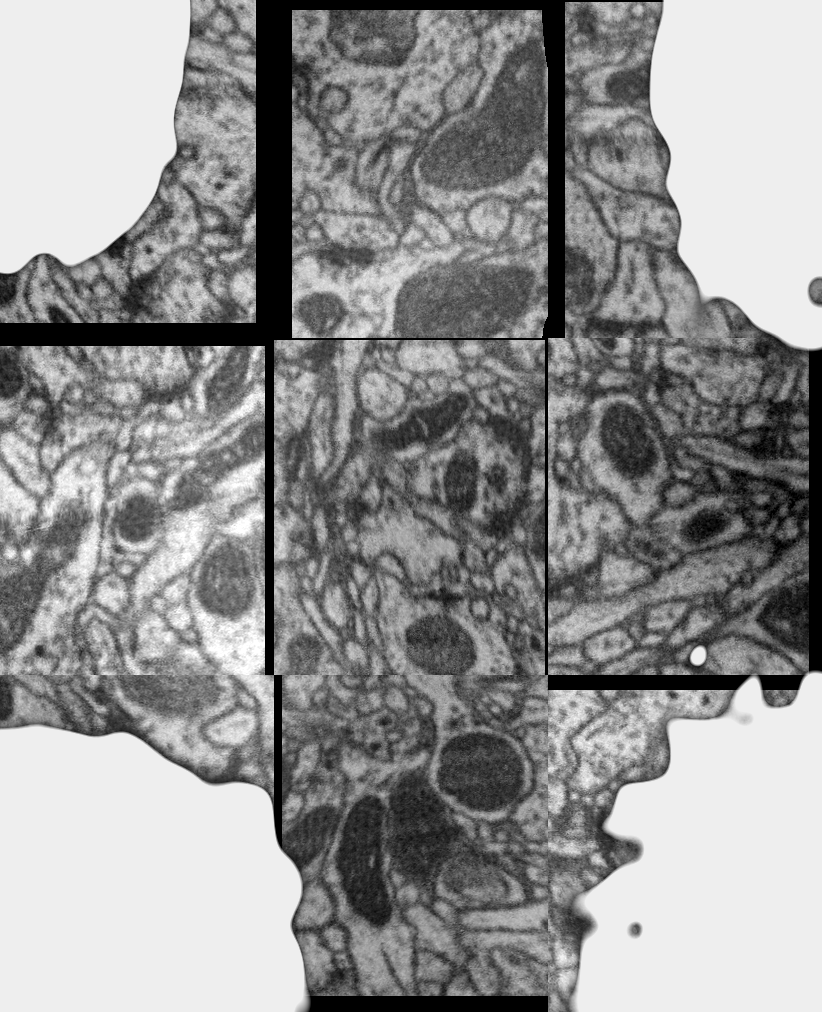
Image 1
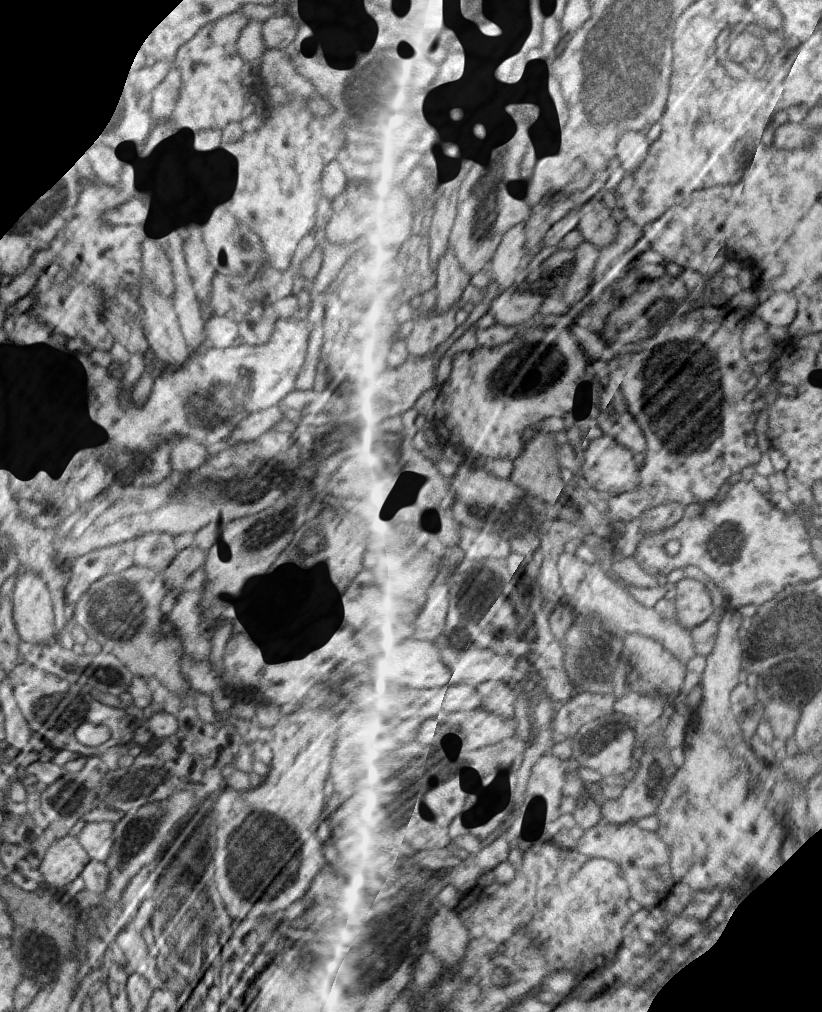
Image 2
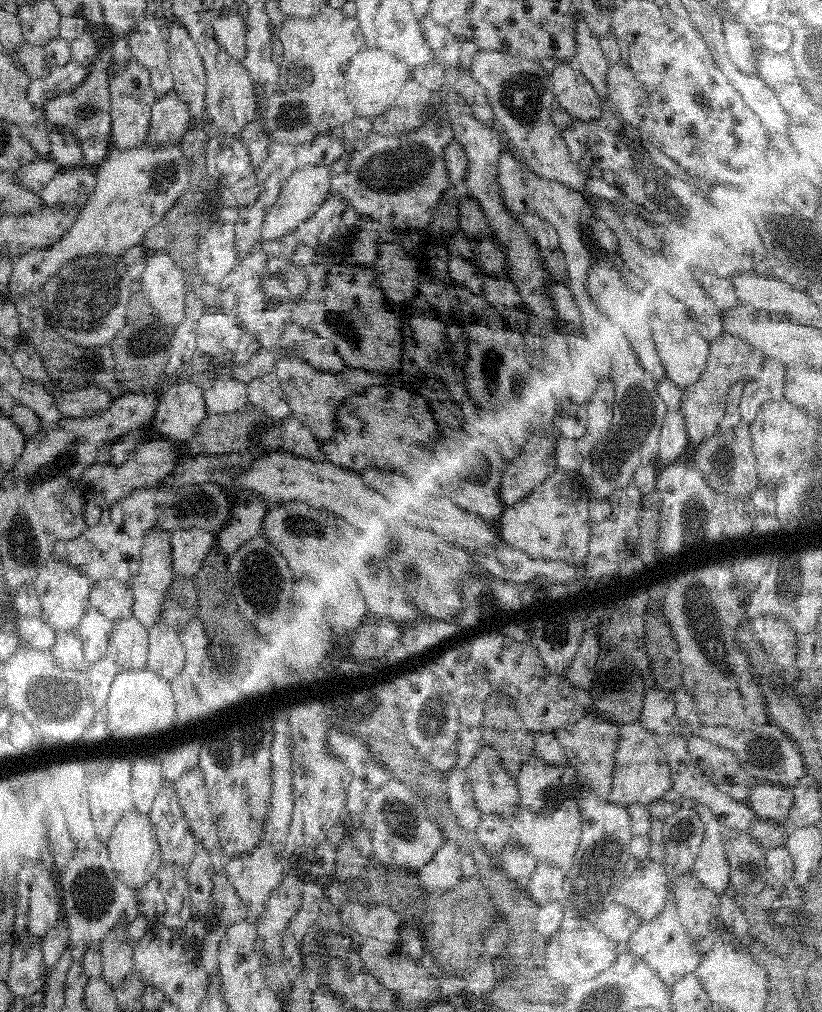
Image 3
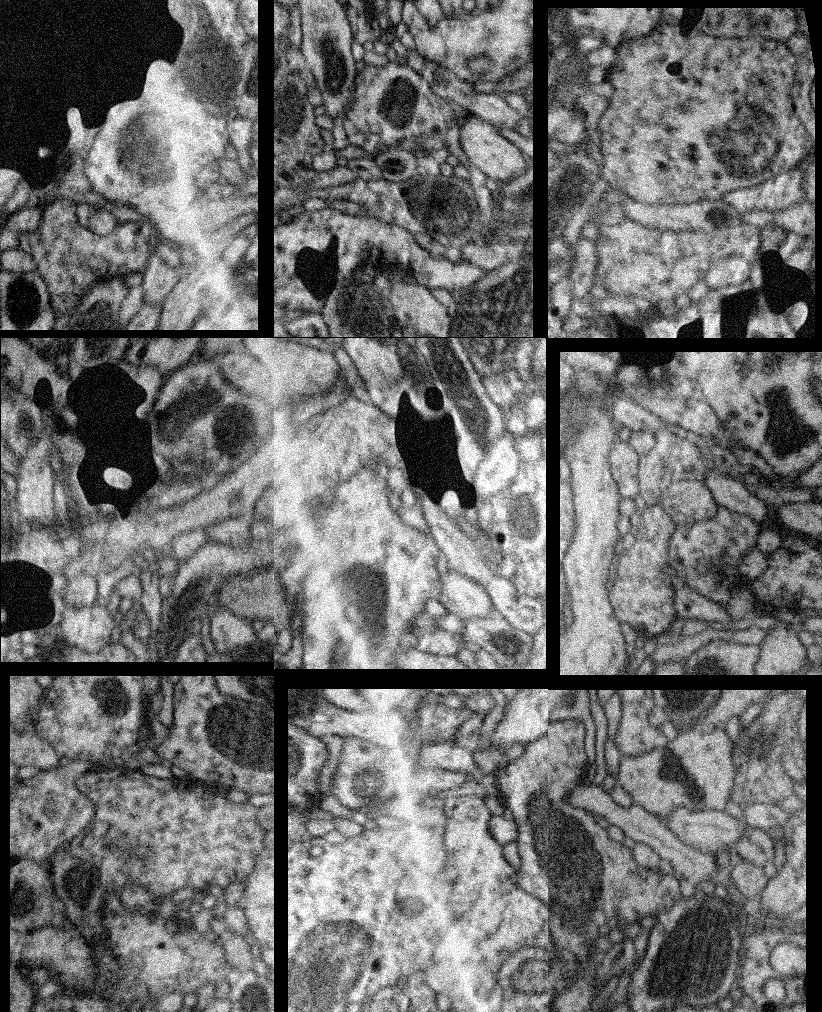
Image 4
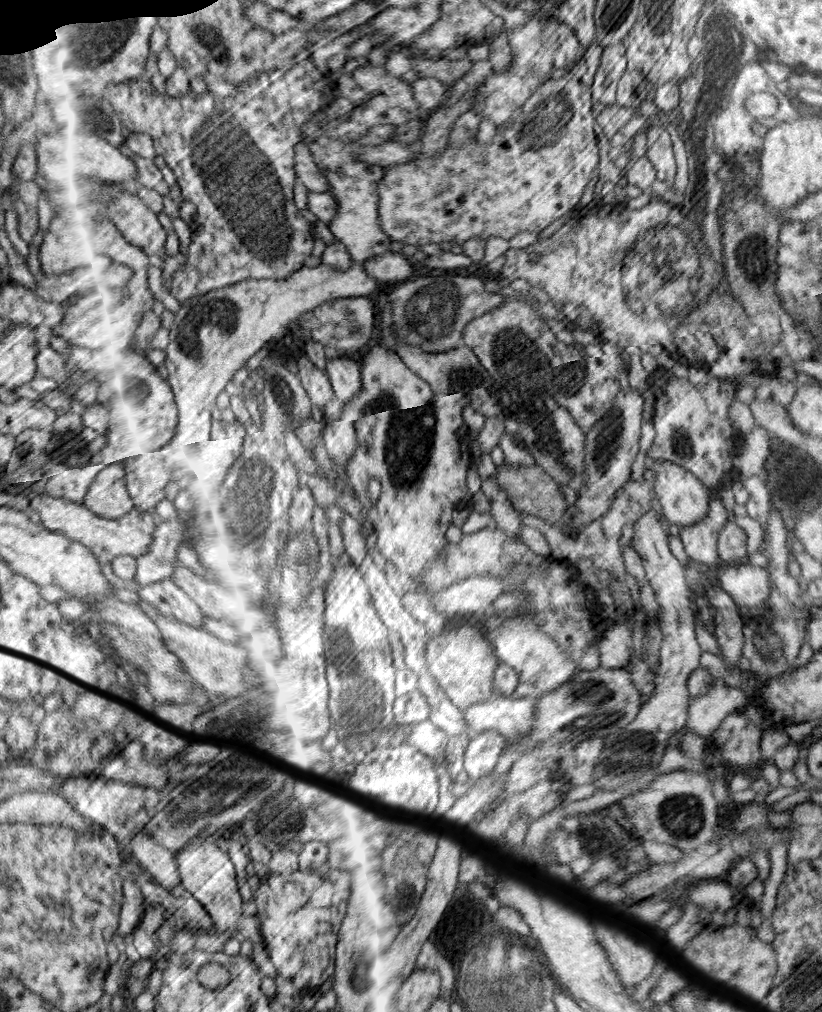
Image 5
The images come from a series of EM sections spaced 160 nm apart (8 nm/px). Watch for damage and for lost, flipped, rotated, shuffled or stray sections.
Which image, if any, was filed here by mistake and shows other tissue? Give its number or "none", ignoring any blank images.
3

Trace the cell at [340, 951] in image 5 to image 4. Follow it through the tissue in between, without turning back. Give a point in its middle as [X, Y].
[327, 35]

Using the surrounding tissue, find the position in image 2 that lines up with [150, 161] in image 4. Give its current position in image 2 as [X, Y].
[272, 853]

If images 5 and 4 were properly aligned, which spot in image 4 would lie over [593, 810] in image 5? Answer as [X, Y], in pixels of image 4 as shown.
[94, 290]

